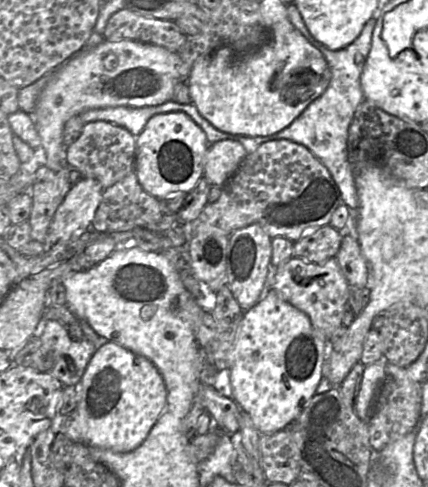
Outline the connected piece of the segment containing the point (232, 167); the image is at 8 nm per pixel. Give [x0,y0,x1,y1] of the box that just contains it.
[203,139,246,187]

